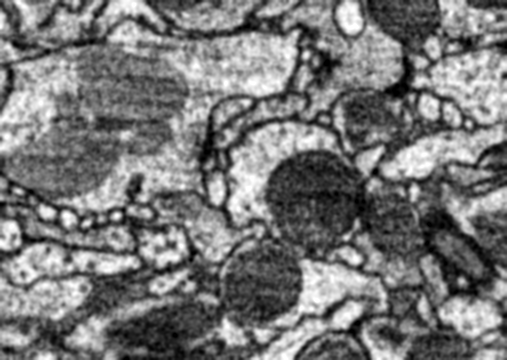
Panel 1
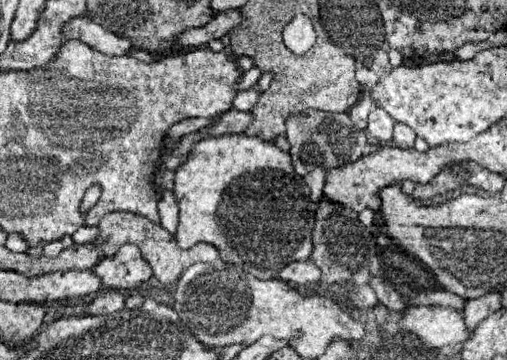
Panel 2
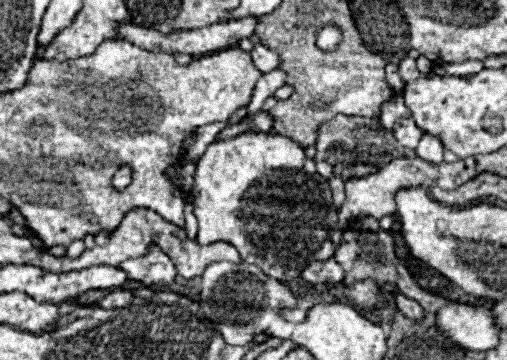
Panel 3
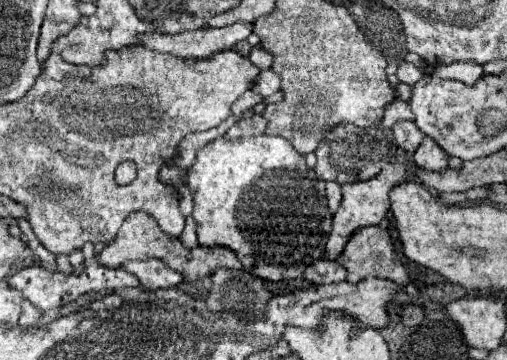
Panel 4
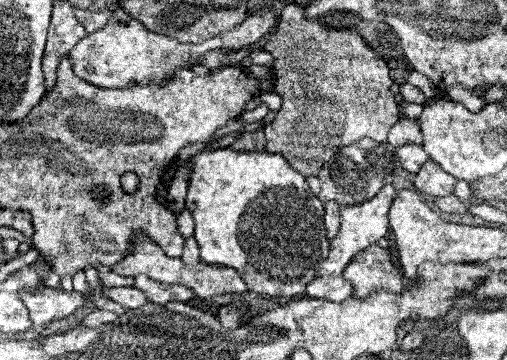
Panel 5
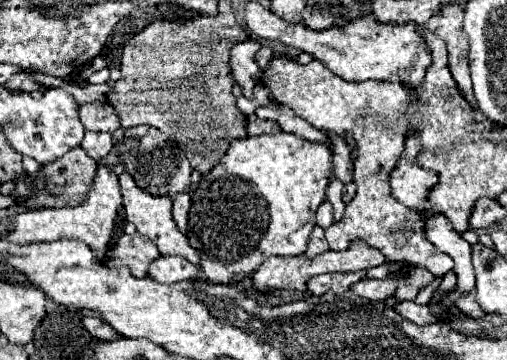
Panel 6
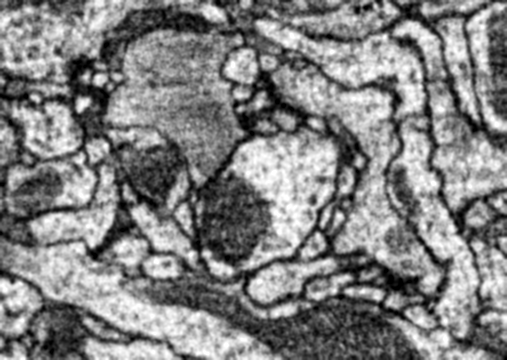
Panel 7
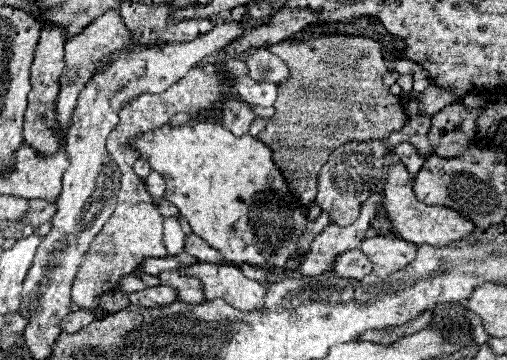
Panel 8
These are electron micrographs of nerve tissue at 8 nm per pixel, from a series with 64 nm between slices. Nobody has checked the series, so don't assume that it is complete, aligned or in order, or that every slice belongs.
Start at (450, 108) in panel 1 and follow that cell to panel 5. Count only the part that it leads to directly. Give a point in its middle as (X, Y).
(431, 180)

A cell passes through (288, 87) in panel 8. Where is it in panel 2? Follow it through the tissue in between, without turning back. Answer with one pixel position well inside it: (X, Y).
(324, 78)

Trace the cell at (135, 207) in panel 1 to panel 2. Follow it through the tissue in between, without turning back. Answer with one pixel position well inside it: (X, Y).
(84, 235)

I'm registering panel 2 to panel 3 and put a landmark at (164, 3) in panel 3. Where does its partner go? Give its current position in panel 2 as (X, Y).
(132, 8)

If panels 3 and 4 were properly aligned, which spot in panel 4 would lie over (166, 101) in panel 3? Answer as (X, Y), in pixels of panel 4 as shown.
(166, 101)

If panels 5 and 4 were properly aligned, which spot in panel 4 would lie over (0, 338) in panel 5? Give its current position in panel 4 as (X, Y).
(0, 328)

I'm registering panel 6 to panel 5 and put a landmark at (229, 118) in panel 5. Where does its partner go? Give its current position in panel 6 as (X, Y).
(281, 104)

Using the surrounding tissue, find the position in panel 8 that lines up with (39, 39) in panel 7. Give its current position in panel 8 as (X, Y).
(467, 39)

